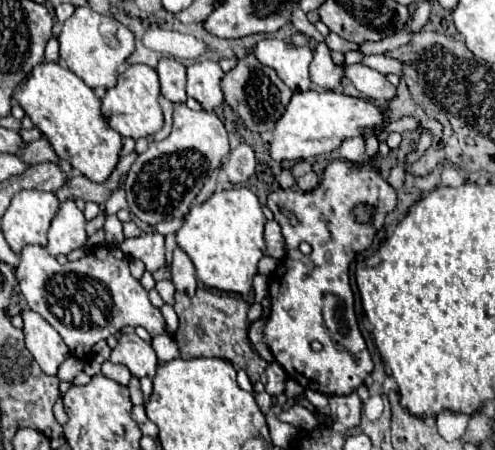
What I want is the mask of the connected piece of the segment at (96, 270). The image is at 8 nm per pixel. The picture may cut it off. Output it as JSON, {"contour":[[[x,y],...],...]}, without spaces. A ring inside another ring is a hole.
{"contour":[[[26,246],[20,254],[16,278],[26,304],[56,328],[70,352],[80,360],[88,360],[98,340],[124,326],[142,326],[150,336],[166,334],[160,310],[150,304],[148,292],[130,274],[126,254],[116,246],[94,248],[84,258],[66,264],[58,264],[42,246]]]}

